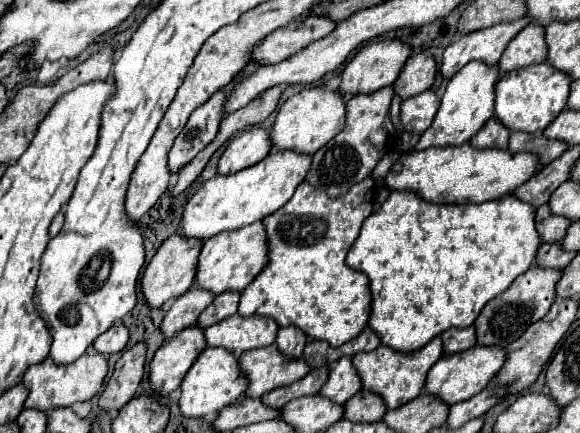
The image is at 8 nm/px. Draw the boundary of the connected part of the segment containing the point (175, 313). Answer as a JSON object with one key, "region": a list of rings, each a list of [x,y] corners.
{"region":[[[192,286],[188,292],[184,292],[184,296],[180,296],[166,312],[166,318],[162,322],[162,332],[166,334],[166,338],[172,338],[186,326],[196,324],[198,316],[212,300],[214,296],[210,296],[210,292],[202,292],[202,288]]]}

